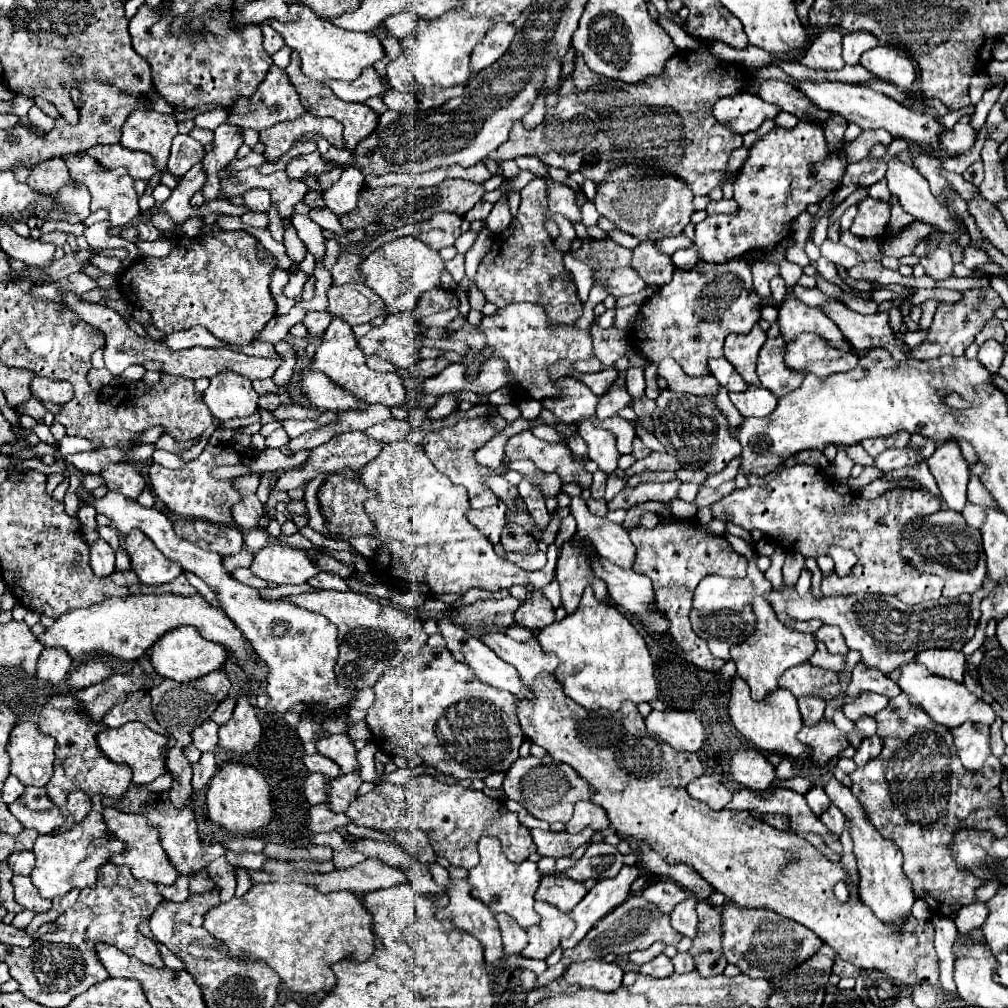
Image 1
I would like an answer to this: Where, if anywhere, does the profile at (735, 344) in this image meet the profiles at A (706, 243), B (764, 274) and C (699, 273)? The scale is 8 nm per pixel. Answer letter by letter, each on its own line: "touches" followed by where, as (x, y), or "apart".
A: apart
B: apart
C: touches (736, 332)

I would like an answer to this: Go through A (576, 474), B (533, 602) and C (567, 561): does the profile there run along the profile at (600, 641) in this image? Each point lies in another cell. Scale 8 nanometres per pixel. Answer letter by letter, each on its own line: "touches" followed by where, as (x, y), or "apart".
A: apart
B: touches (545, 627)
C: touches (581, 597)

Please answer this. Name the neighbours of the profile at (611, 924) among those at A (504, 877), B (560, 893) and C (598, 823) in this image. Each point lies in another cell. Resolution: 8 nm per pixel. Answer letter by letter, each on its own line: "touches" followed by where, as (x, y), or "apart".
A: apart
B: apart
C: apart

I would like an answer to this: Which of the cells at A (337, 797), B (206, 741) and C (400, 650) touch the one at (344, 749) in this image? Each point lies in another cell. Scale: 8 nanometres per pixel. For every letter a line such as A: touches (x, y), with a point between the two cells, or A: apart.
A: touches (350, 772)
B: apart
C: apart

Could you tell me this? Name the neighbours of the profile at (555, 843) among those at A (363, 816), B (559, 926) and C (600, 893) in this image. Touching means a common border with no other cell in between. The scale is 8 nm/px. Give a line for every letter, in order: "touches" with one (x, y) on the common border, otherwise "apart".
A: touches (532, 840)
B: apart
C: apart

